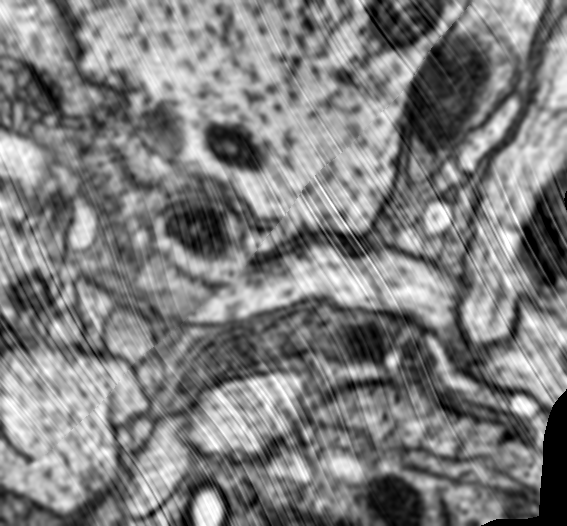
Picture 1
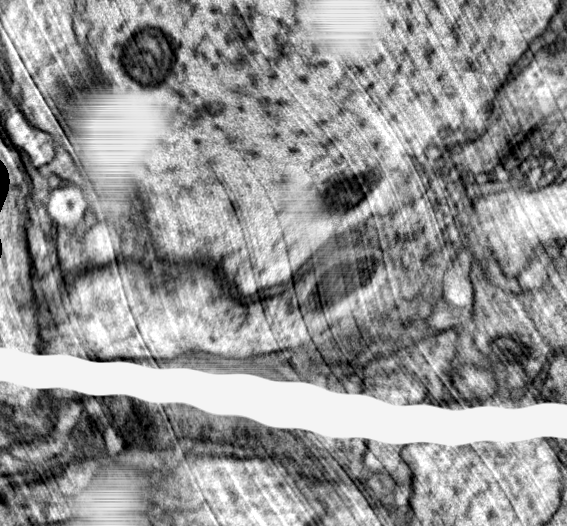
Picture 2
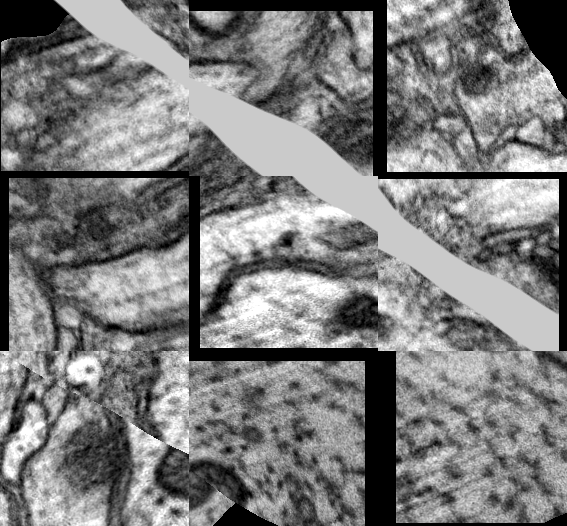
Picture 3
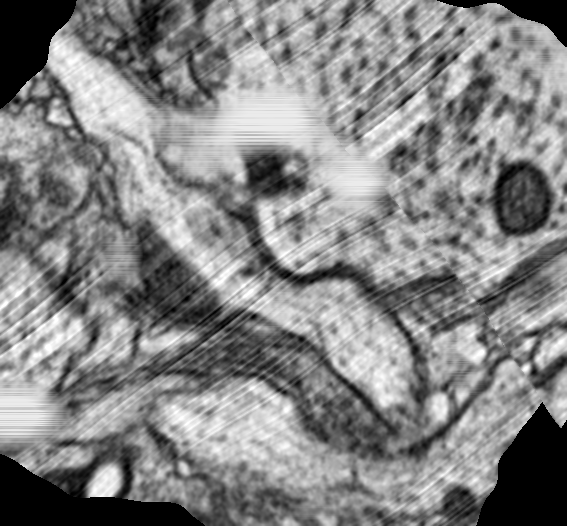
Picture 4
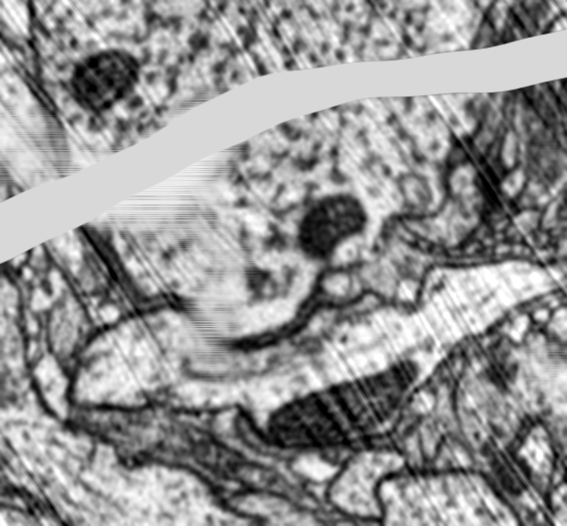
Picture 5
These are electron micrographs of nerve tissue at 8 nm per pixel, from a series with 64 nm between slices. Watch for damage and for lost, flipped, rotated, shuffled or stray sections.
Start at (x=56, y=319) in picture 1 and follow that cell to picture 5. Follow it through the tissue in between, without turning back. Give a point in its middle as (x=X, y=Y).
(x=451, y=454)

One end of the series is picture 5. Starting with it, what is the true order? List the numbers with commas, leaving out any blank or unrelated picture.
5, 4, 3, 2, 1

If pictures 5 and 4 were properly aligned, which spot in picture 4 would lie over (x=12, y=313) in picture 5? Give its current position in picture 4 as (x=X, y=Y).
(x=495, y=382)

